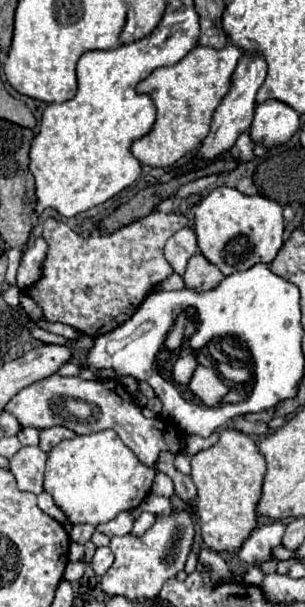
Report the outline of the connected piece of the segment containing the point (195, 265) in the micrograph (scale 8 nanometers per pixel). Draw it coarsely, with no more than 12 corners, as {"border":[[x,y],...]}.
{"border":[[201,252],[185,272],[185,286],[211,290],[225,276]]}

